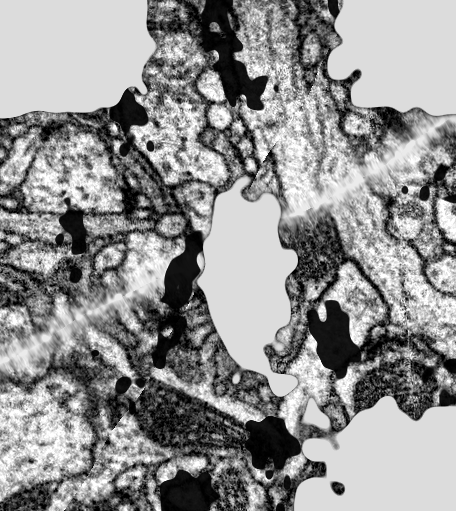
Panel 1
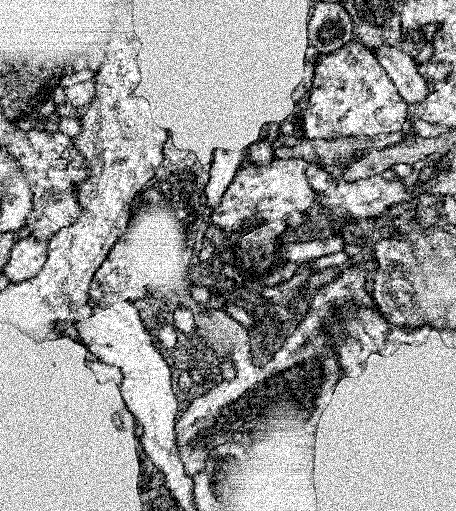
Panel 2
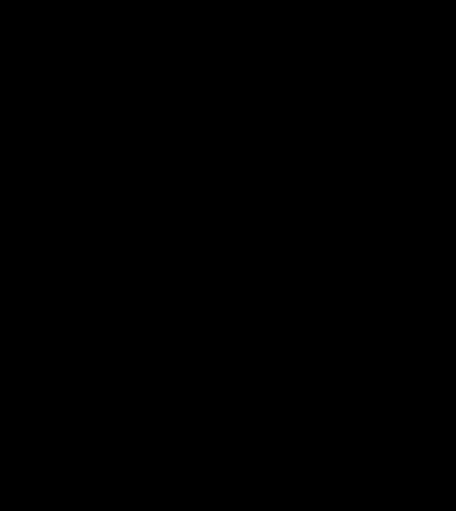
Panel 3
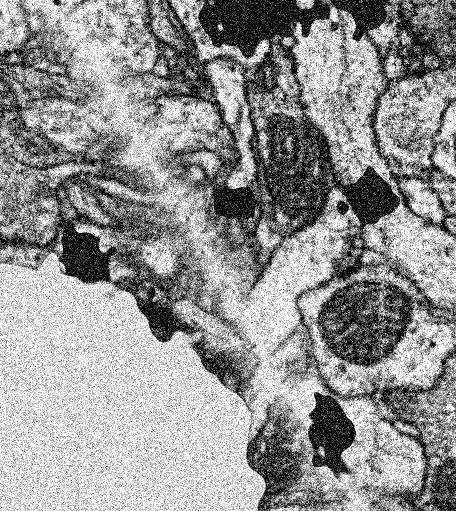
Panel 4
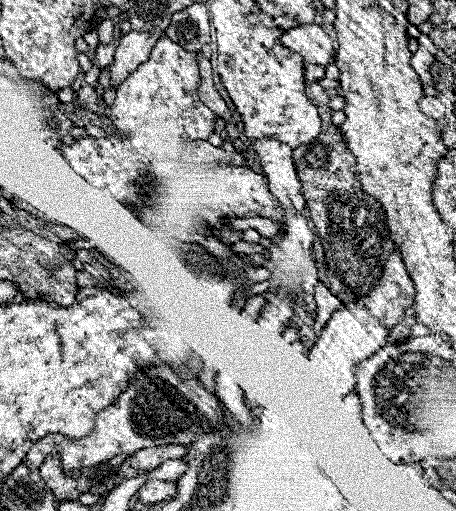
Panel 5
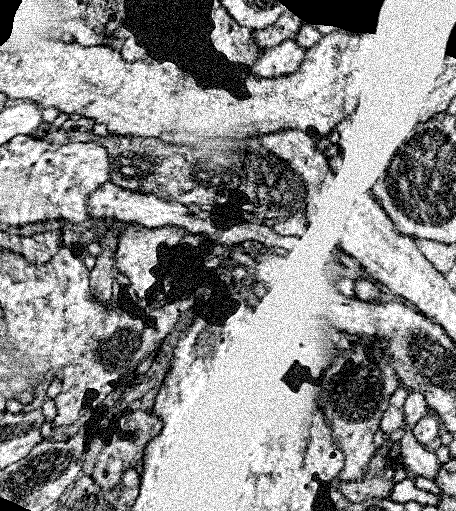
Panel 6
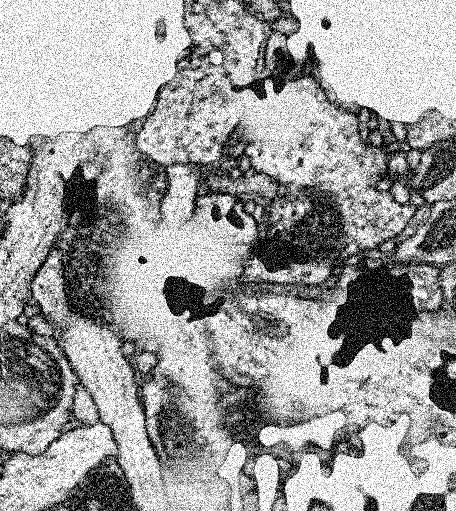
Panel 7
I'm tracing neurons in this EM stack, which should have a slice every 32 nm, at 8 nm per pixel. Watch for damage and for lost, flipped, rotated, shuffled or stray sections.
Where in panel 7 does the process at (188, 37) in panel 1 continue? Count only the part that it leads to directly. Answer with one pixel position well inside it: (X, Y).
(199, 101)

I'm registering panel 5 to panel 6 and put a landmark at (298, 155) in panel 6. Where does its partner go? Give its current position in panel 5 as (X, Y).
(391, 294)

